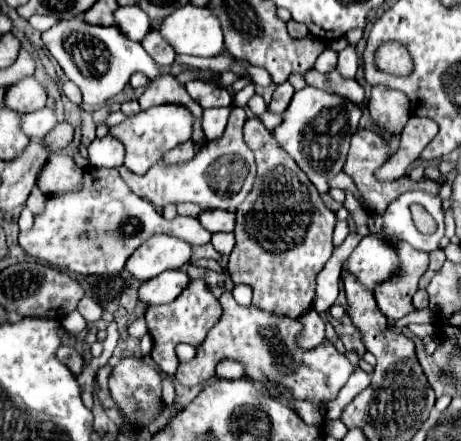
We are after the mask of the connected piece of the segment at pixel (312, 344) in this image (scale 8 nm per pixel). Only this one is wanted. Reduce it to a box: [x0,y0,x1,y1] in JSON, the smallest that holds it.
[298,309,326,349]

